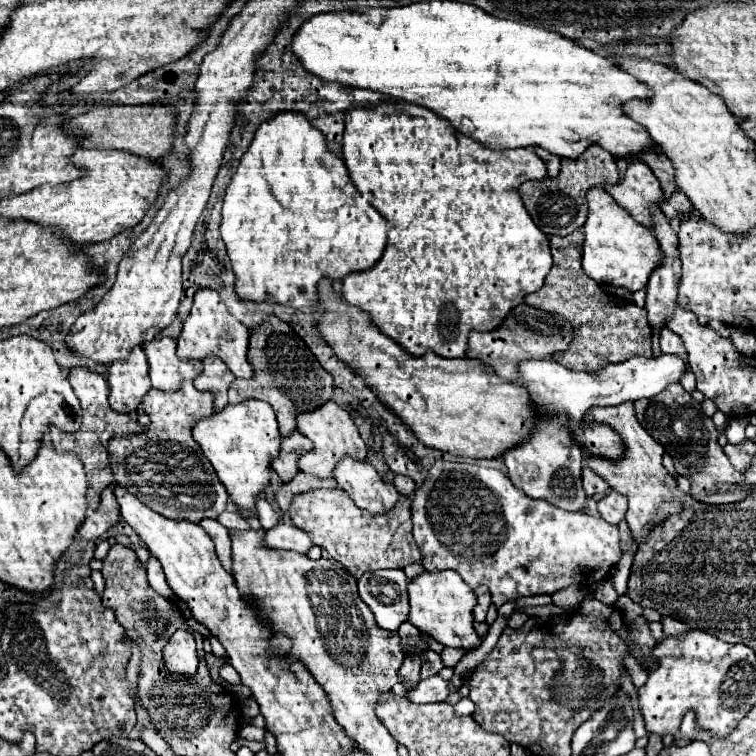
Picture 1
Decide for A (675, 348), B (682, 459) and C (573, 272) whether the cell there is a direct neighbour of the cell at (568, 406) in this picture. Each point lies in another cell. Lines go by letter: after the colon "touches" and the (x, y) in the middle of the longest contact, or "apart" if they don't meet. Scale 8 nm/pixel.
A: touches (672, 354)
B: touches (657, 393)
C: touches (600, 368)

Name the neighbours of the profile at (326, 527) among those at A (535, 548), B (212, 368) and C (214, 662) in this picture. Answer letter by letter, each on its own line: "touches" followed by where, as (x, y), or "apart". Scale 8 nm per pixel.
A: touches (412, 531)
B: apart
C: apart

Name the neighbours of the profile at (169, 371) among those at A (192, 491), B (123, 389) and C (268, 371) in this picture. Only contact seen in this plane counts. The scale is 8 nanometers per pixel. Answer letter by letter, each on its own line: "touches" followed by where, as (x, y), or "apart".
A: touches (174, 390)
B: touches (148, 366)
C: apart

